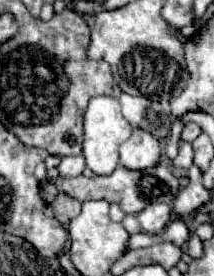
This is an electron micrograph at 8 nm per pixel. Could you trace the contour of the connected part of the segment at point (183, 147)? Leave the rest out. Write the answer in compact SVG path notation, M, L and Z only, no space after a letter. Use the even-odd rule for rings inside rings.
M179 140L179 142L181 142L179 154L173 160L173 164L179 166L179 168L189 168L193 164L193 146L191 146L191 142L185 142L185 140Z

